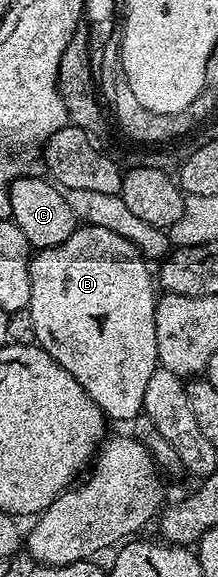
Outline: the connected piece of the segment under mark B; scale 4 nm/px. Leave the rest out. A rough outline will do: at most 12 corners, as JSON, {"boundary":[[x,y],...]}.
{"boundary":[[85,225],[30,262],[35,345],[109,419],[143,411],[158,294]]}

